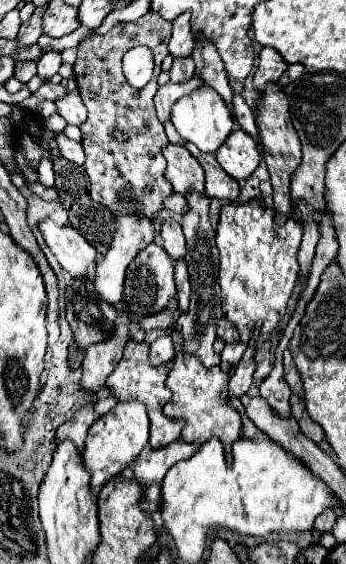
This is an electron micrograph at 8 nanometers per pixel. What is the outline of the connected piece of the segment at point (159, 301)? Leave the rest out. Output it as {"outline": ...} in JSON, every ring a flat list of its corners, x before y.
{"outline":[[149,244,145,250,141,250,135,260,127,268,125,276,125,302,129,304,129,310,133,316,151,316,161,310,165,310,171,300,175,298,175,278,173,278,173,260,169,260,169,254,157,246]]}

